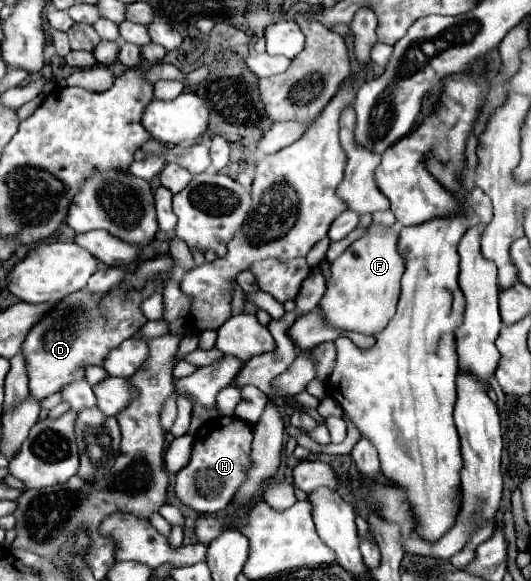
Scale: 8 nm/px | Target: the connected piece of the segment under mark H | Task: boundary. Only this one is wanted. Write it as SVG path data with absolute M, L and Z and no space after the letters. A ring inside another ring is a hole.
M219 416L219 418L207 420L197 430L197 434L195 434L191 462L177 474L177 480L175 480L175 494L177 494L177 498L185 506L189 506L191 510L195 510L197 514L215 514L215 512L225 510L229 506L229 502L233 500L235 490L245 480L245 470L249 468L251 442L253 442L253 430L251 430L251 426L247 422L241 422L241 418L235 418L235 416Z

